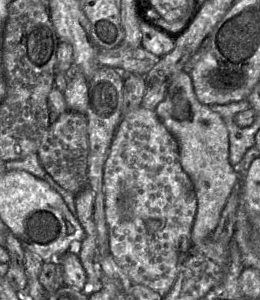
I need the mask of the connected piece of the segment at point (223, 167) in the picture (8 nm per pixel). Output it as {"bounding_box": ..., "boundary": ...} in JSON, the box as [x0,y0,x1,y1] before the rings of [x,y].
{"bounding_box":[155,70,238,246],"boundary":[[[183,70],[173,75],[165,98],[158,104],[155,112],[177,140],[181,166],[194,185],[197,213],[192,227],[191,241],[192,246],[195,246],[216,228],[238,181],[238,174],[229,160],[228,132],[222,118],[209,106],[198,101],[191,76]]]}

